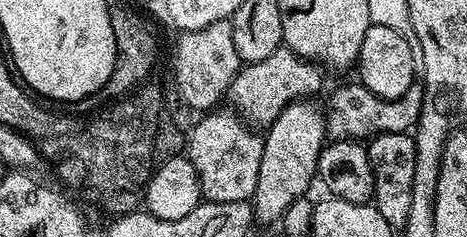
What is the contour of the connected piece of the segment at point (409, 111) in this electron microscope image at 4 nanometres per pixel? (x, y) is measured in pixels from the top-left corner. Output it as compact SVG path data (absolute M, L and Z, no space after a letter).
M360 83L353 84L344 86L334 95L338 100L338 109L329 110L326 118L326 131L333 140L369 139L381 133L410 133L417 126L422 110L421 84L410 85L408 91L404 91L404 95L391 101L377 97Z

